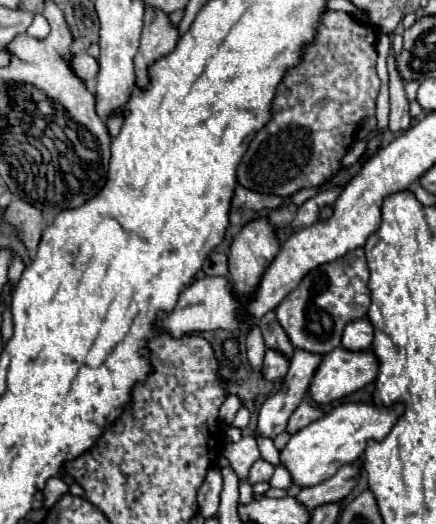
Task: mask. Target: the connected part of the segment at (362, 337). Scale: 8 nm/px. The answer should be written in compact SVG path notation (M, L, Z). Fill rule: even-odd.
M363 318L359 322L351 322L351 326L347 326L347 330L343 332L341 346L351 352L369 350L371 348L371 334L373 334L373 330L371 330L371 324L367 322L367 318Z

